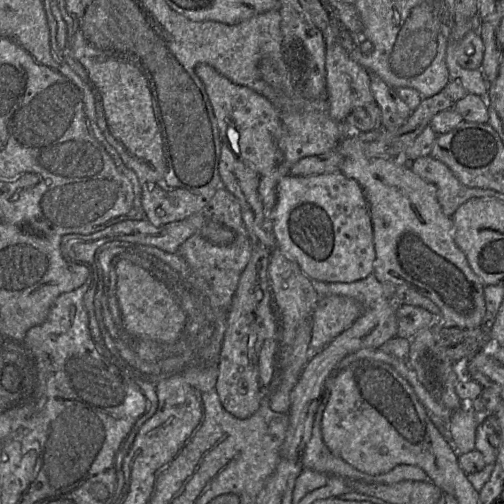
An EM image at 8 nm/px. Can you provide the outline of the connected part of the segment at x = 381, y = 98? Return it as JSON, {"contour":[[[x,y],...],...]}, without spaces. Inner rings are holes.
{"contour":[[[370,74],[370,88],[381,110],[382,127],[396,129],[409,118],[411,111],[398,92],[378,76]]]}

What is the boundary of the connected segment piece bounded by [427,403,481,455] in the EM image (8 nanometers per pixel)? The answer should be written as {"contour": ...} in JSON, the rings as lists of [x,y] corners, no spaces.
{"contour":[[[467,403],[463,408],[453,412],[448,423],[428,411],[427,415],[458,455],[475,450],[476,429],[481,423],[481,416]]]}

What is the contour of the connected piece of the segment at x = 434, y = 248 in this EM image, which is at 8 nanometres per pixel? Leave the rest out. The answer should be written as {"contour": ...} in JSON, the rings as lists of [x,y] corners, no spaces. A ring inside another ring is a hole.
{"contour":[[[345,158],[340,173],[354,179],[364,189],[371,219],[375,260],[373,274],[380,283],[406,285],[432,300],[441,311],[445,327],[474,329],[483,325],[486,313],[485,285],[471,269],[465,254],[454,240],[452,218],[446,216],[437,199],[436,187],[416,175],[411,164],[390,158]]]}

